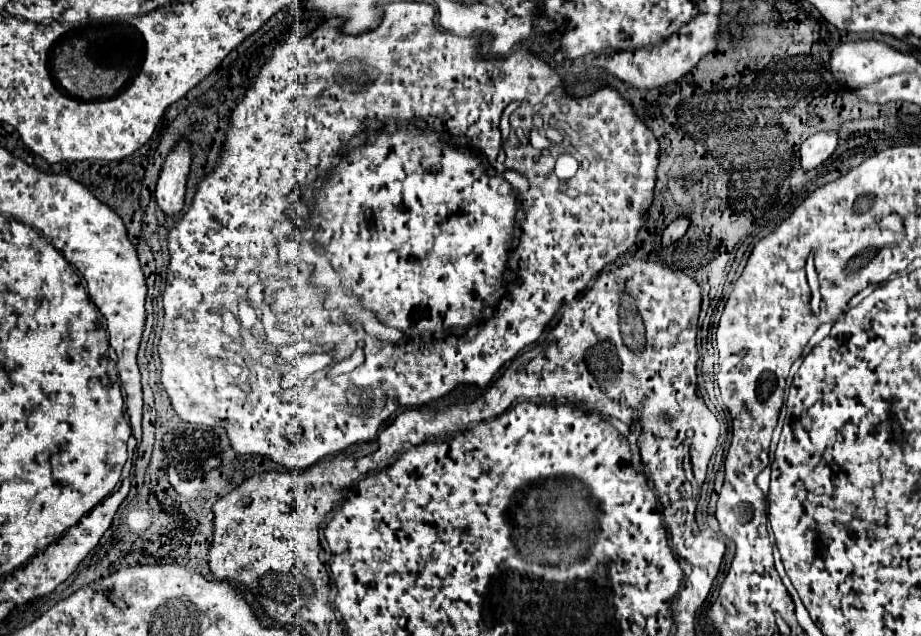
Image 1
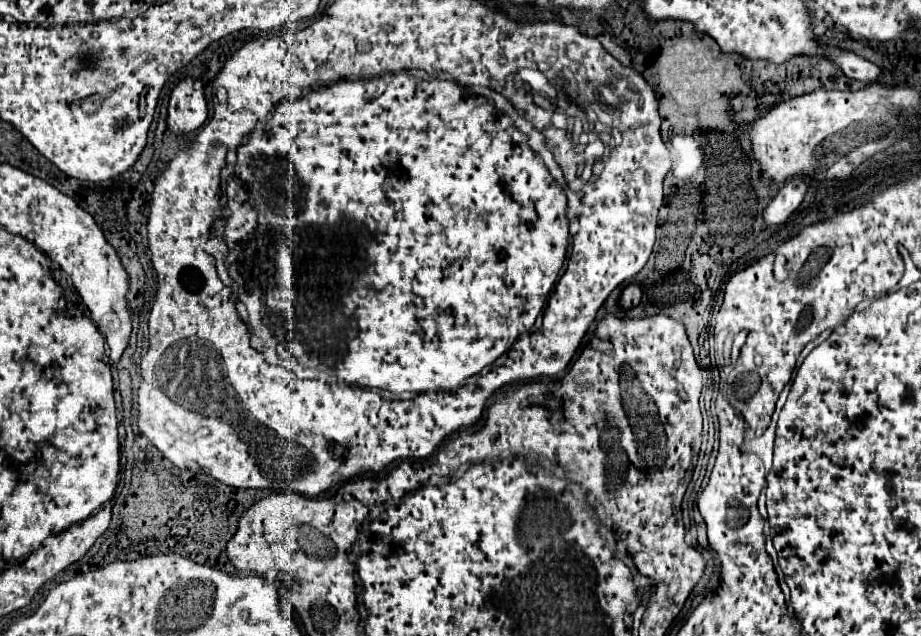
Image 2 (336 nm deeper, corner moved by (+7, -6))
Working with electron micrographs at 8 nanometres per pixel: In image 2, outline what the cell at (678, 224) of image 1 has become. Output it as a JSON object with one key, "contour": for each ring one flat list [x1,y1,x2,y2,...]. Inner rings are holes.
{"contour":[[632,282,624,288,622,296,620,296,620,306,622,308,632,308,632,306,638,306,640,304,640,298,642,298,642,284,640,282]]}

